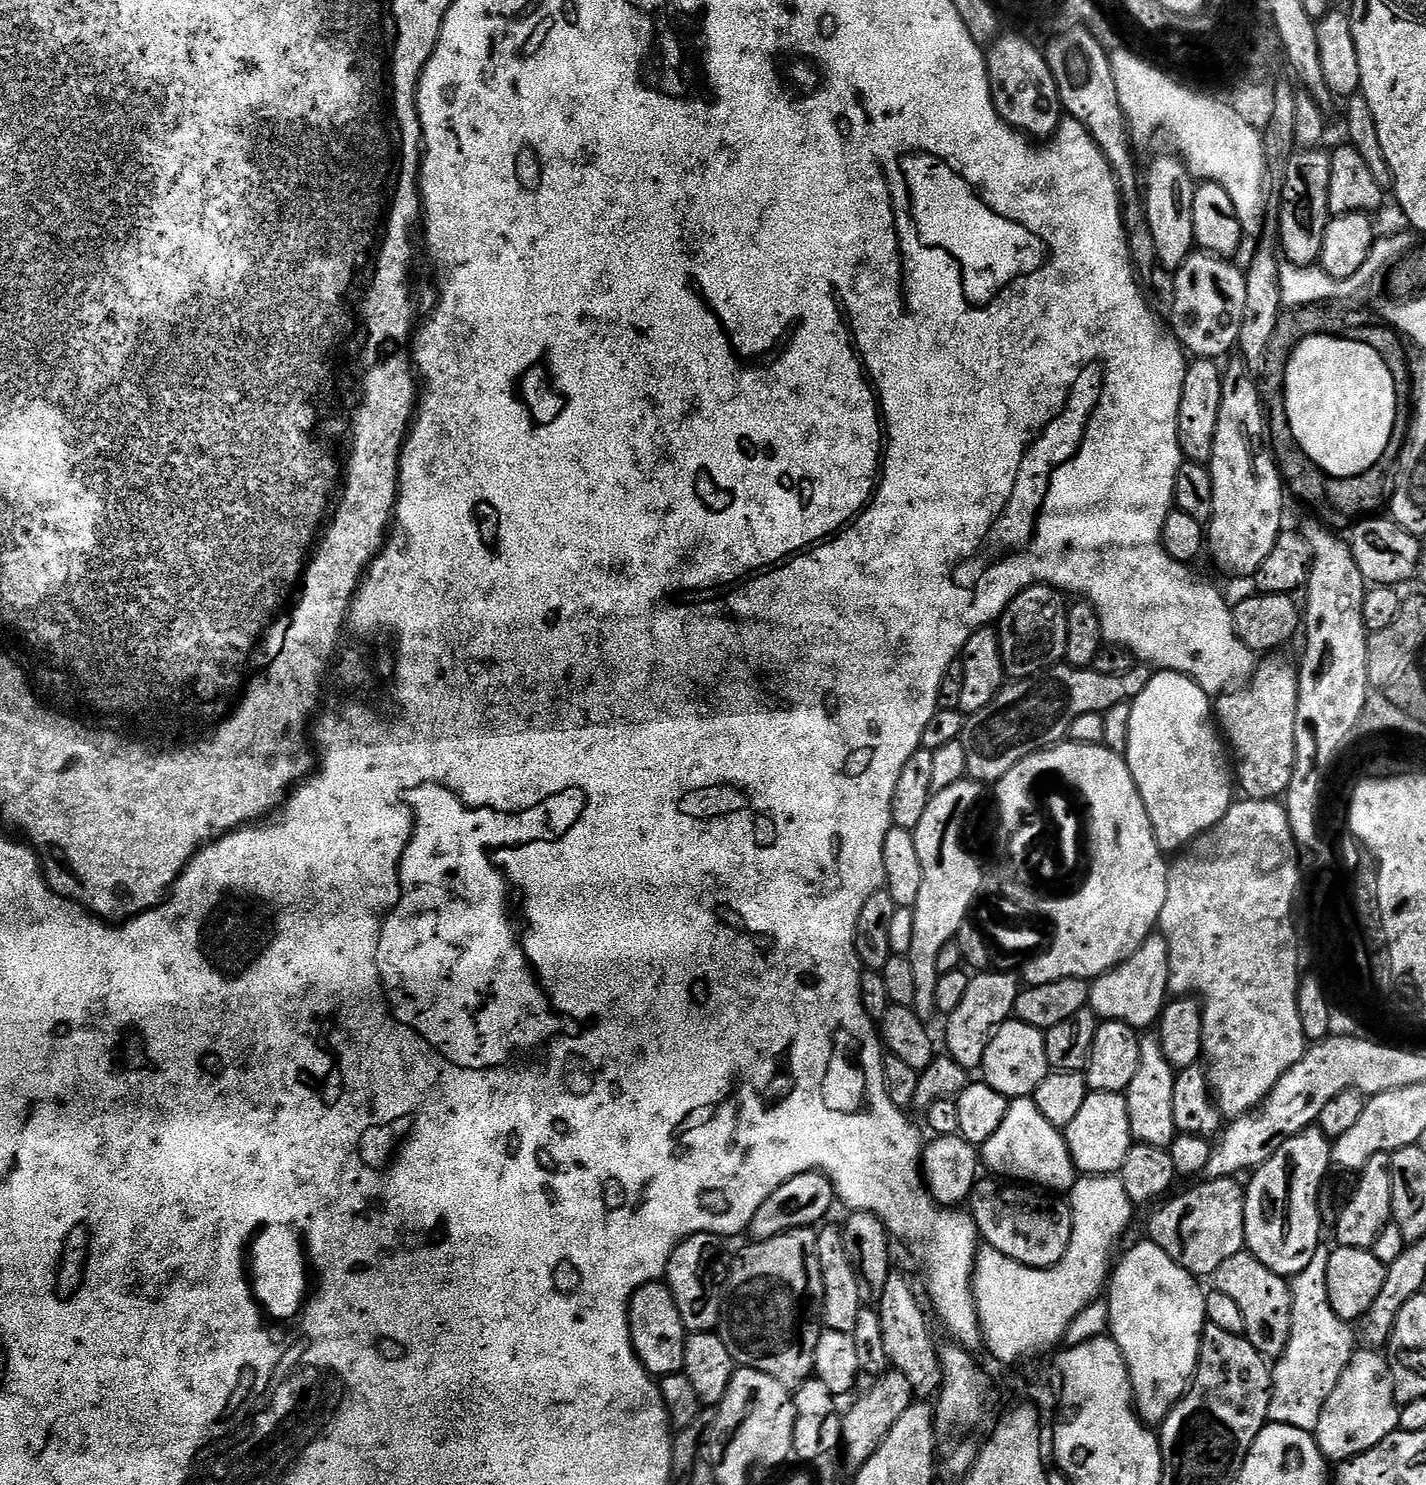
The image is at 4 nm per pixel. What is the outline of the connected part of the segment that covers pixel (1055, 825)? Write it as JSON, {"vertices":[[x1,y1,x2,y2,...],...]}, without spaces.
{"vertices":[[1061,742,1054,748,1046,748,1042,752,1035,752,1030,758,1022,758,1014,770,1007,772,995,785,998,811,1004,816,1004,856,1008,860,1008,868,1020,871,1020,876,1032,888,1044,888,1044,900,1036,901,1026,898,1024,884,1020,880,1011,881,1008,891,1008,900,1016,904,1016,900,1024,900,1024,908,1036,912,1036,920,1044,916,1044,920,1052,920,1052,928,1056,928,1056,940,1051,954,1046,954,1044,960,1036,960,1032,968,1028,968,1028,977,1023,983,1028,986,1042,986,1046,982,1058,982,1062,978,1078,978,1079,980,1093,981,1097,976,1103,976,1127,958,1132,956,1142,946,1142,942,1153,935,1154,929,1159,925,1162,906,1166,906,1166,886,1168,885,1169,861,1165,853,1160,851,1156,835,1152,829,1150,818,1146,814,1146,806,1136,789,1134,778,1128,769,1128,762,1124,756,1114,754,1103,744,1074,744]]}

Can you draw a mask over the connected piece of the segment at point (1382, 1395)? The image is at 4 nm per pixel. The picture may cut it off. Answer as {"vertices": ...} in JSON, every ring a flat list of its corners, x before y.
{"vertices":[[1358,1350,1352,1355,1338,1386,1334,1386,1334,1394,1330,1394,1326,1406,1322,1406,1314,1433,1316,1444,1329,1462,1353,1460,1399,1429,1400,1409,1401,1405,1396,1403,1392,1394,1387,1355,1380,1350]]}

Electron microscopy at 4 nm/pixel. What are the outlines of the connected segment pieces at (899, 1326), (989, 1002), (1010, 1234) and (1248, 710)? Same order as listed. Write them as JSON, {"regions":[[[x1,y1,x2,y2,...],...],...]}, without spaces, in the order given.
{"regions":[[[900,1270,892,1271,886,1278,886,1290,882,1290,878,1313,889,1365,910,1382,910,1390,917,1401,931,1401,939,1393,944,1382,938,1344,932,1341,932,1332,928,1329,924,1308,920,1305,911,1282,900,1273]],[[984,970,973,975,968,981,962,1002,958,1002,953,1012,947,1013,946,1052,965,1070,979,1069,983,1065,986,1046,992,1041,993,1032,1015,1013,1016,999,1022,990,1015,975,1012,977,1008,972,992,971]],[[996,1178,988,1179,992,1180,977,1179,966,1201,967,1211,976,1224,979,1239,987,1247,1006,1254,1006,1258,1014,1258,1014,1262,1025,1264,1028,1268,1053,1268,1070,1246,1071,1207,1065,1201,1064,1204,1060,1201,1063,1199,1053,1198,1051,1195,1041,1194,1039,1191,1029,1190,1027,1187,1017,1186,1012,1182,1001,1182]],[[1276,658,1265,659,1268,661,1257,667,1251,680,1223,693,1214,704,1214,719,1234,757,1235,783,1250,800,1283,797,1294,774,1298,672,1293,665,1272,659]]]}

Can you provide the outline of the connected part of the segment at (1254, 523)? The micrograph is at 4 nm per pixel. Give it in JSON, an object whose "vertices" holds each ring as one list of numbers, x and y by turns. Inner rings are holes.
{"vertices":[[1229,359,1222,375,1222,406,1218,406,1218,430,1214,430,1214,454,1210,461,1213,488,1213,510,1206,524,1206,552,1228,576,1255,577,1258,566,1266,562,1274,542,1280,537,1284,520,1284,496,1286,489,1276,467,1275,455,1264,445,1266,433,1266,409,1262,403,1262,392,1252,381,1253,373,1243,359]]}

